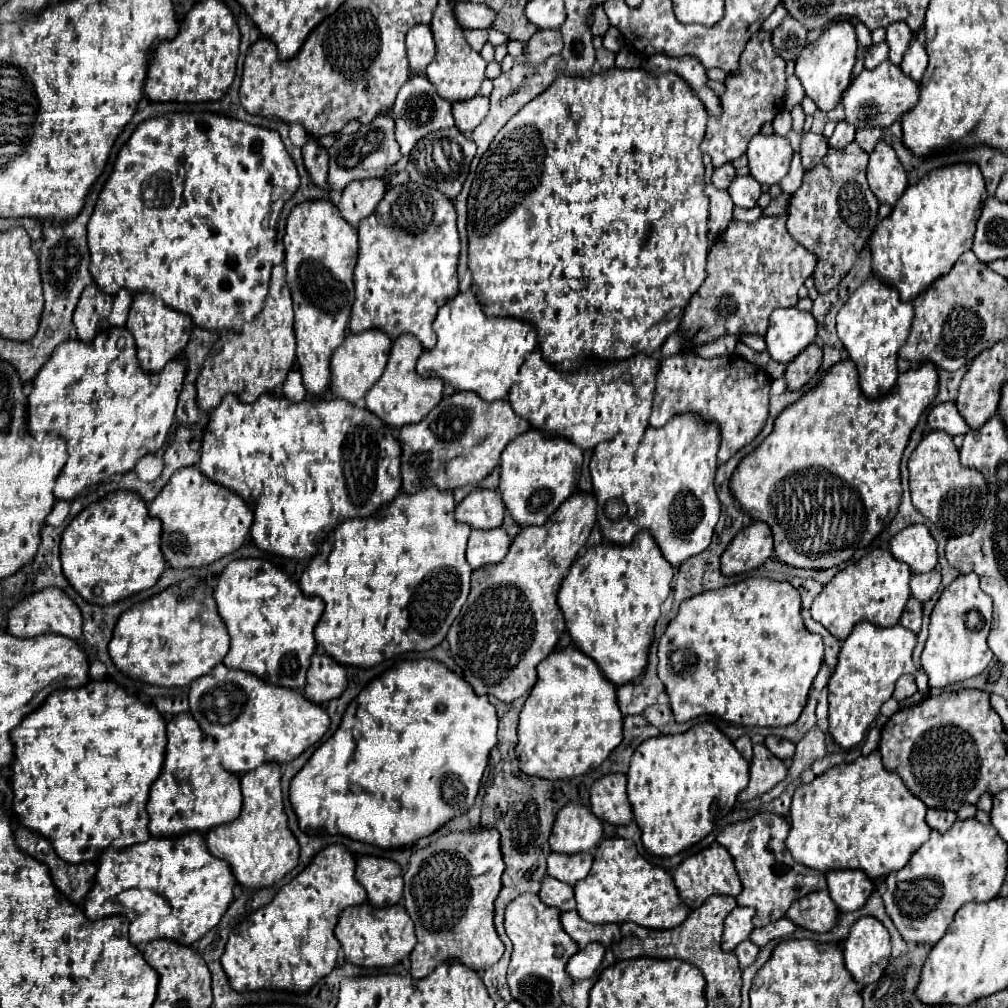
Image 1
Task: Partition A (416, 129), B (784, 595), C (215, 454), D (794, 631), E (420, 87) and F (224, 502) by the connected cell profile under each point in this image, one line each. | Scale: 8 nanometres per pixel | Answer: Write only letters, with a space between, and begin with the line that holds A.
A E
B D
C
F

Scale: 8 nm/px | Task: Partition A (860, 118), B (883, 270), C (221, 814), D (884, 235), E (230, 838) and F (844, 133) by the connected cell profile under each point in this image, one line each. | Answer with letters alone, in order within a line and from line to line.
A
B D
C
E
F

